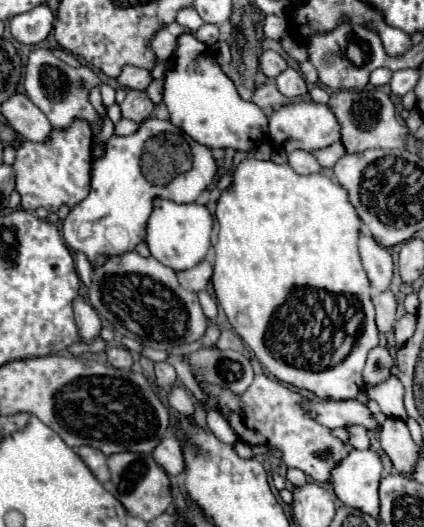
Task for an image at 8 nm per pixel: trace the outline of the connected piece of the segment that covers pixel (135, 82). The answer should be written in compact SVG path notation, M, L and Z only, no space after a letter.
M128 66L124 68L124 72L118 76L118 82L130 90L146 90L148 84L152 82L150 70L144 68L136 68L136 66Z

